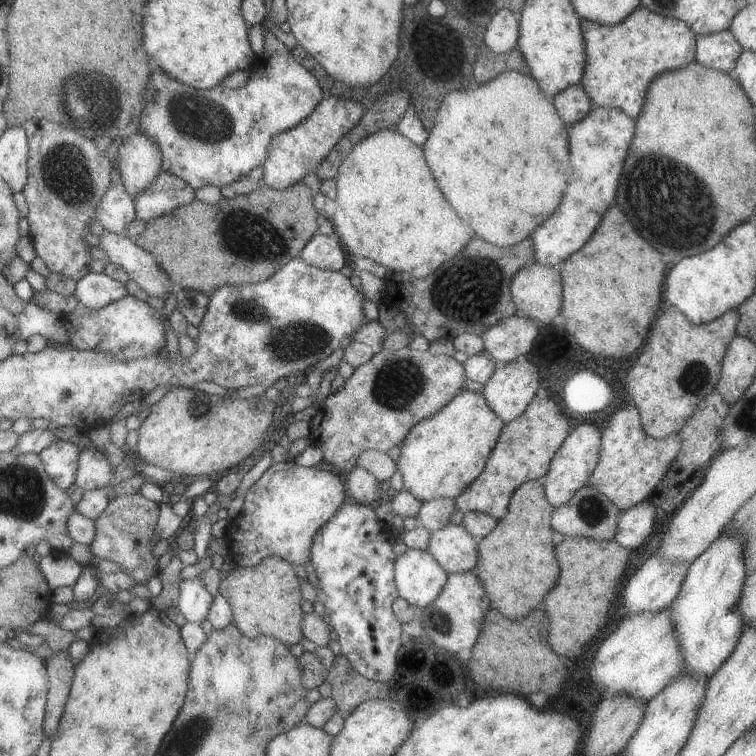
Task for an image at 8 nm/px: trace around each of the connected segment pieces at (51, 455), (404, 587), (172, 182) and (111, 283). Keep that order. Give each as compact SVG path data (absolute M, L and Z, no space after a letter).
M56 439L39 454L46 472L62 490L75 482L81 450L78 445Z
M408 549L395 562L395 583L399 596L419 611L436 600L448 575L427 550Z
M162 170L153 184L134 199L137 218L150 221L189 205L196 198L195 190L187 182Z
M88 273L79 281L74 296L91 309L100 309L128 294L126 284L104 273Z

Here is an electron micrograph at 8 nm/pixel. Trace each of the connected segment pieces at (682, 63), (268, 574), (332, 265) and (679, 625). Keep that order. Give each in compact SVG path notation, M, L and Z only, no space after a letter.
M638 7L626 20L612 27L582 19L581 29L587 59L580 85L588 93L594 106L621 110L635 120L641 115L650 82L662 73L682 69L696 61L697 35L694 31L683 20L653 13L646 7Z
M266 557L258 566L238 567L221 580L219 594L222 595L233 610L233 624L244 636L256 638L258 635L270 635L291 647L302 643L301 579L294 571L294 565L280 557Z
M316 234L305 244L299 257L305 263L319 269L339 271L350 261L349 253L343 248L336 234Z
M727 525L718 538L715 538L715 541L691 562L681 591L670 606L675 631L679 636L678 640L684 655L683 670L689 675L710 678L725 663L725 660L728 660L742 636L745 620L741 617L739 600L748 572L746 572L745 560L742 560L744 546L740 538L736 531L731 533Z

